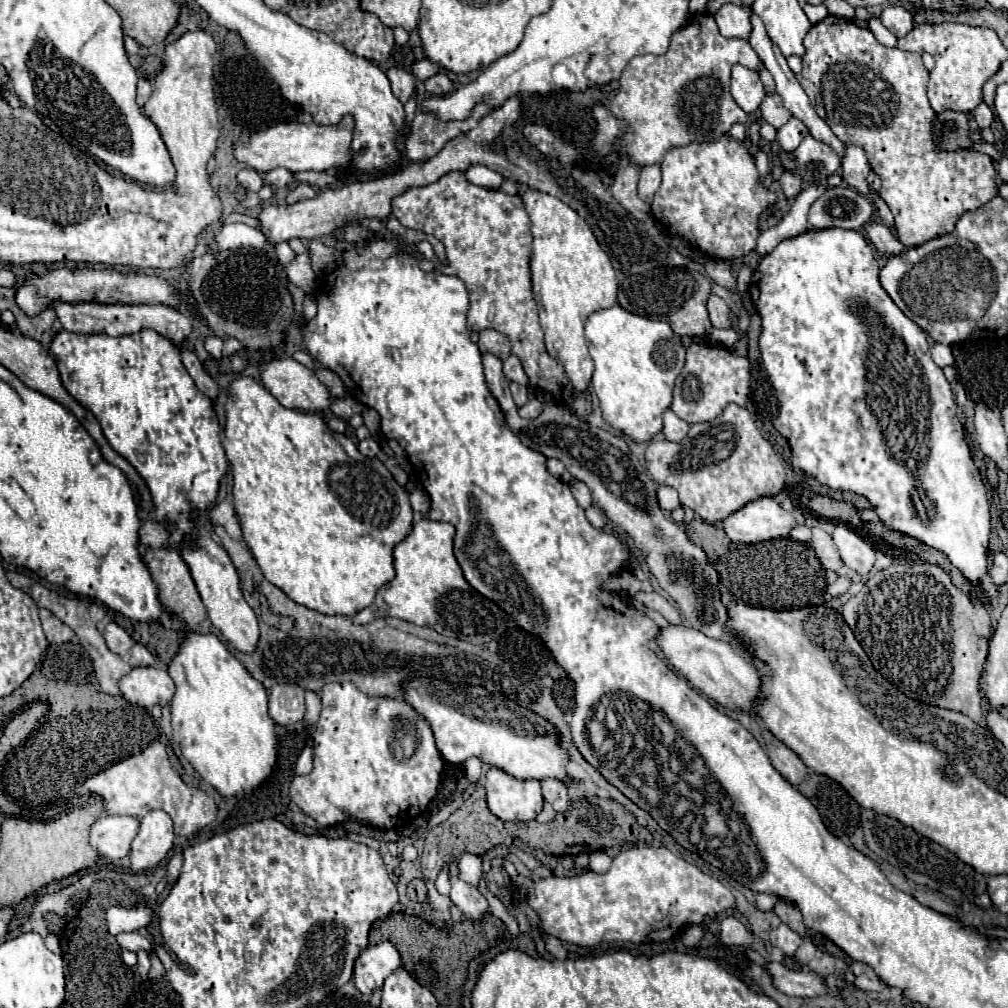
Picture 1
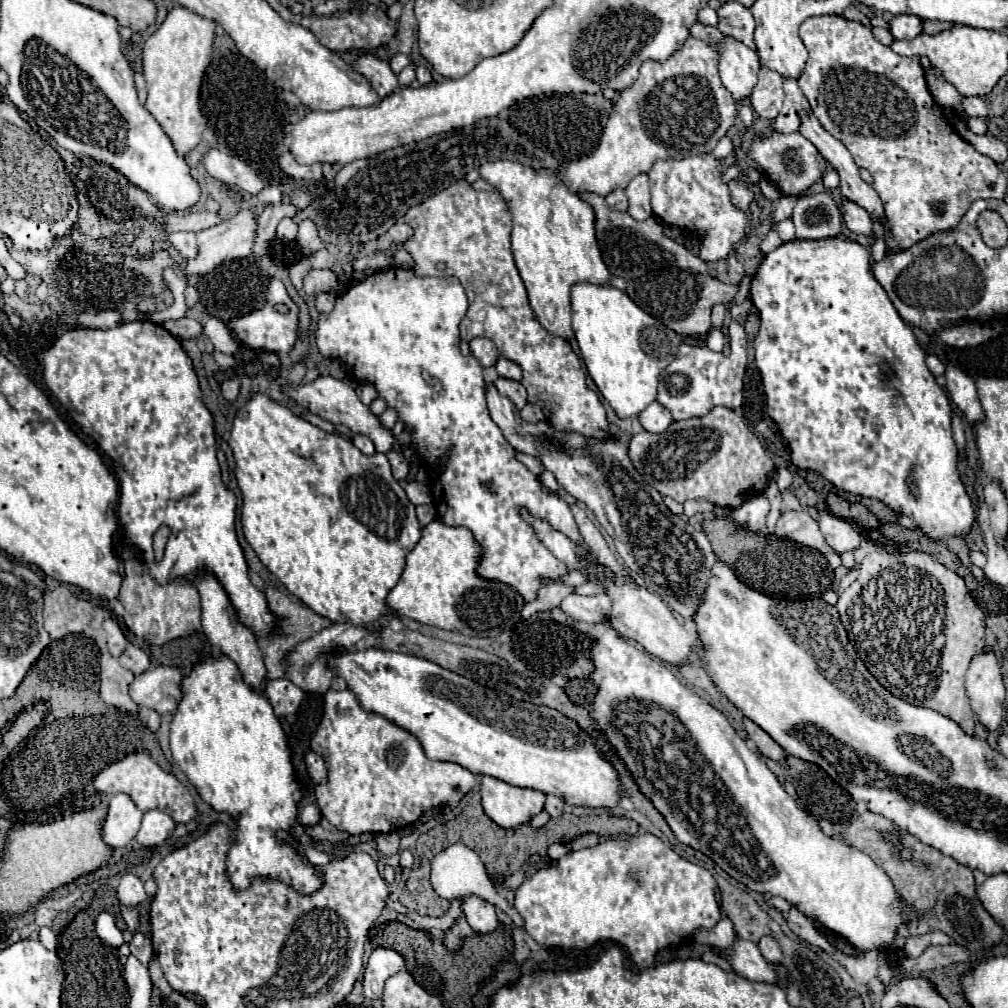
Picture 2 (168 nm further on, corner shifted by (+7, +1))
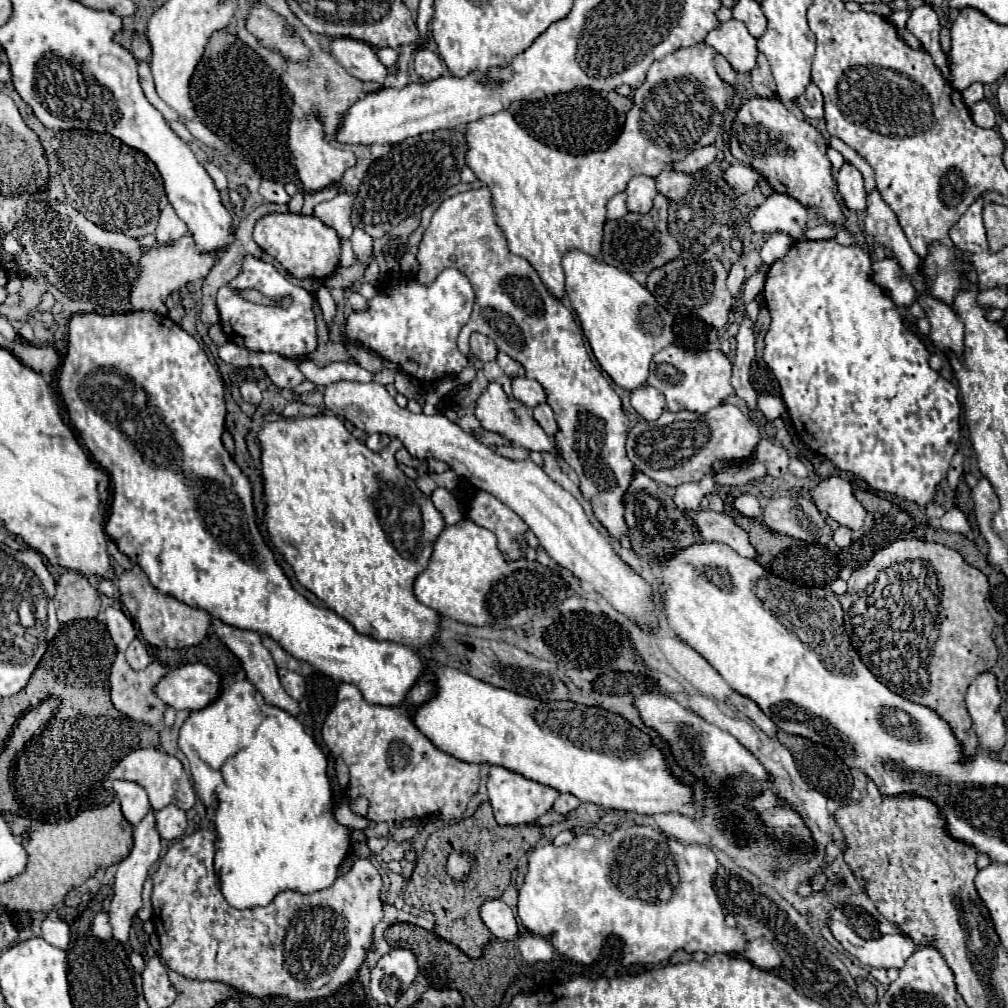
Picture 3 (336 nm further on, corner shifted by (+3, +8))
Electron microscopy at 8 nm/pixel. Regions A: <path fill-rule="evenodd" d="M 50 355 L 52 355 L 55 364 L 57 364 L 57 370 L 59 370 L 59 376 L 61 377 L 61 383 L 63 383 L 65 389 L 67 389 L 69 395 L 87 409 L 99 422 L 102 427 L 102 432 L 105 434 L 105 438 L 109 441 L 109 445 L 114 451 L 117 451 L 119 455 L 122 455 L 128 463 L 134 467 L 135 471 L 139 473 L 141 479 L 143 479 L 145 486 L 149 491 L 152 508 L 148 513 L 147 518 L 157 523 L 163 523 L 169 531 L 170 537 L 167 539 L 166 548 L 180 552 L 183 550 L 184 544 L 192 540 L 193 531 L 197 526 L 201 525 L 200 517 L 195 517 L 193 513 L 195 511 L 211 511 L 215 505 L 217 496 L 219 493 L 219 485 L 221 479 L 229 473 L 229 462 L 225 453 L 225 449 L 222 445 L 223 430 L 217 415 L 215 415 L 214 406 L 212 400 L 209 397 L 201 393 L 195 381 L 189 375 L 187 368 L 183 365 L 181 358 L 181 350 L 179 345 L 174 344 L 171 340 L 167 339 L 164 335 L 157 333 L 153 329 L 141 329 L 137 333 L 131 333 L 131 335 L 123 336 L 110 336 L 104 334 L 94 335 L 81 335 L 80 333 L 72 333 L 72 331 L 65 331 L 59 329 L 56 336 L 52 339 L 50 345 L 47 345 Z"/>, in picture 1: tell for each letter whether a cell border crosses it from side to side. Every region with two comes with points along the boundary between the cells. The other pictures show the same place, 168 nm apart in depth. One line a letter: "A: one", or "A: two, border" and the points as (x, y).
A: one

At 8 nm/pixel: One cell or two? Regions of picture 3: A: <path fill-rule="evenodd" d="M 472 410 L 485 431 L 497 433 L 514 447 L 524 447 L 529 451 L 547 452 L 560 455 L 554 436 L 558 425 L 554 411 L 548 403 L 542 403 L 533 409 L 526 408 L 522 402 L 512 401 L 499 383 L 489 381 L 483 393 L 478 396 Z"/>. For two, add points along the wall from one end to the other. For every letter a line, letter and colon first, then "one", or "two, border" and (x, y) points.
A: two, border (531, 410), (531, 416), (539, 426), (553, 436)

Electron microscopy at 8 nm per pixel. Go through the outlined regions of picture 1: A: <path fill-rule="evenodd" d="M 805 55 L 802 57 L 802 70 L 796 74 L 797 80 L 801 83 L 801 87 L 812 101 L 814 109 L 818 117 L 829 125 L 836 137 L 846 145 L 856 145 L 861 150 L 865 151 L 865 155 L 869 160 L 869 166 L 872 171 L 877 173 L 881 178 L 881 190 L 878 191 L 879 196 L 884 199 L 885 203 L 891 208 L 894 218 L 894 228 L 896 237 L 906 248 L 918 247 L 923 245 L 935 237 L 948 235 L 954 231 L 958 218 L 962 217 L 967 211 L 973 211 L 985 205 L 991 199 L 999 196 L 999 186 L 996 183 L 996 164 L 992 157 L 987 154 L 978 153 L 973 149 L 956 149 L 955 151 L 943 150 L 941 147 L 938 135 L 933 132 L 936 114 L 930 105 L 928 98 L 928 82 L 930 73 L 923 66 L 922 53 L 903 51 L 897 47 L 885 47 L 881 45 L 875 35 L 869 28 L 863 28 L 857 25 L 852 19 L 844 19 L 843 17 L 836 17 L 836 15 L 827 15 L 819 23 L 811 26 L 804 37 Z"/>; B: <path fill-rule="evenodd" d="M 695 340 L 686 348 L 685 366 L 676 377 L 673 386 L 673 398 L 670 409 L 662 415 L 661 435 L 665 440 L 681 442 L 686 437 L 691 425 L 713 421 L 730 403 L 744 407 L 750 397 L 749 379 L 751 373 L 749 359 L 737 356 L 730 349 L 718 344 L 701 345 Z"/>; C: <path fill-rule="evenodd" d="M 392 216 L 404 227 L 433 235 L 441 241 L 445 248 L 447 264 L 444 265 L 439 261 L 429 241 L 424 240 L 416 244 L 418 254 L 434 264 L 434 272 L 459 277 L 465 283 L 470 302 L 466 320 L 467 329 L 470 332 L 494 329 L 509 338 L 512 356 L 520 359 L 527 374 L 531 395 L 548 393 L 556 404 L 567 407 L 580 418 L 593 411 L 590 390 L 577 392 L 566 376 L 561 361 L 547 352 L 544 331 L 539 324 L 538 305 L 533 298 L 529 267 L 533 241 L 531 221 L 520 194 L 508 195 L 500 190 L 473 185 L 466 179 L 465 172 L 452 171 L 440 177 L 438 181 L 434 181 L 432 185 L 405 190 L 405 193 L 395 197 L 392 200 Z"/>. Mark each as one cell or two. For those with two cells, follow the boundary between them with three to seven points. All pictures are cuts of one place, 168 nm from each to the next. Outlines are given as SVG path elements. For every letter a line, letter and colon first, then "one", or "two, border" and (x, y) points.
A: one
B: two, border (670, 407), (680, 417), (689, 426)
C: one

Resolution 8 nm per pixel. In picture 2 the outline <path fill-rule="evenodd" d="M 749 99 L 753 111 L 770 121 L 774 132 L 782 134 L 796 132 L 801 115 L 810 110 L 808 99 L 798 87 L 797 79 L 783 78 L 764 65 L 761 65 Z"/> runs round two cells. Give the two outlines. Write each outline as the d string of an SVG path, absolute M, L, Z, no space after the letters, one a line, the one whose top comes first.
M761 65L757 75L757 83L749 97L753 111L759 117L771 122L782 111L785 98L783 79L778 72Z
M785 77L783 79L783 90L785 92L782 111L771 121L772 130L782 134L796 132L801 123L801 115L809 111L808 99L803 96L798 87L797 79Z

